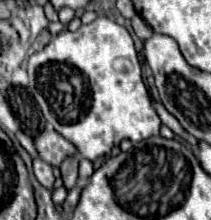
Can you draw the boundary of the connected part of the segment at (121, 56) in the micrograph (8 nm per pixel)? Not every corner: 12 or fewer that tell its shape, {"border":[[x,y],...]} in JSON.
{"border":[[109,17],[29,57],[45,121],[89,161],[159,133]]}

